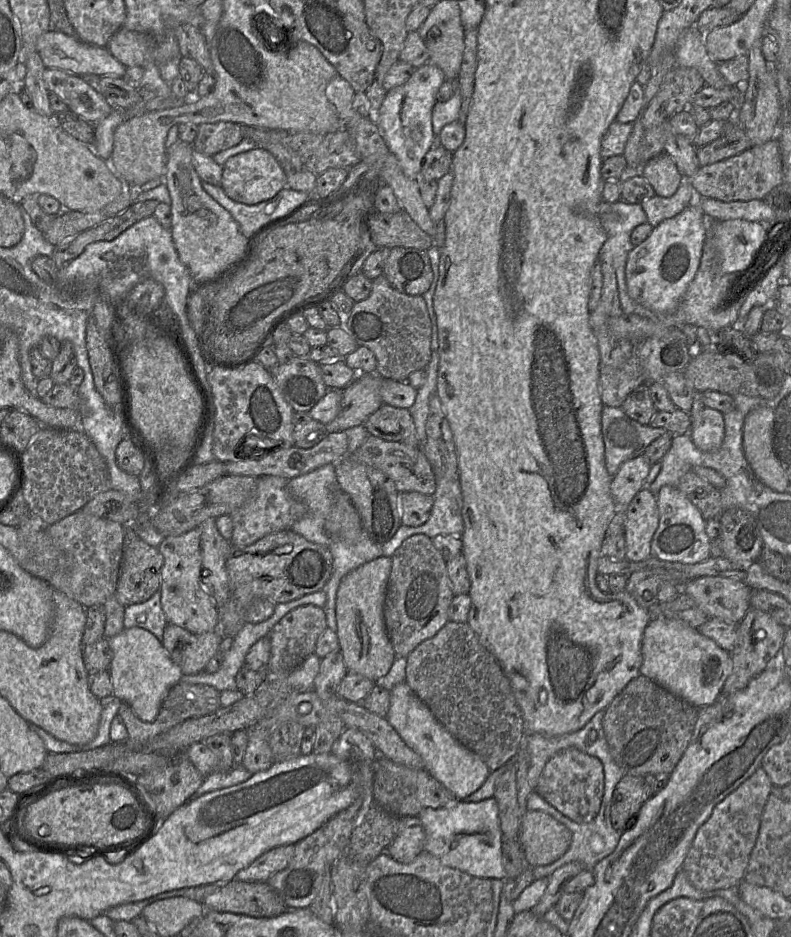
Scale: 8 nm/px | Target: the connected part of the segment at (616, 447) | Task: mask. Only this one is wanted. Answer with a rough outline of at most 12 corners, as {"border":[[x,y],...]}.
{"border":[[603,405],[608,473],[642,455],[664,428],[640,424]]}

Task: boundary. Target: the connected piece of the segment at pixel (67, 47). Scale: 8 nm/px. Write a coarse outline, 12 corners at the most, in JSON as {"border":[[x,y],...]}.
{"border":[[58,30],[39,36],[46,68],[82,77],[124,77],[106,47]]}

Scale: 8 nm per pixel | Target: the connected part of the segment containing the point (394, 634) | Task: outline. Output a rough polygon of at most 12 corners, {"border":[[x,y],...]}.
{"border":[[423,534],[391,557],[384,622],[397,657],[449,621],[446,563]]}

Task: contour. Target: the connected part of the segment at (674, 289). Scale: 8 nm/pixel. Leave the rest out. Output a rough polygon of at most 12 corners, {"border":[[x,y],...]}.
{"border":[[690,205],[626,261],[629,296],[674,313],[694,279],[707,217]]}

